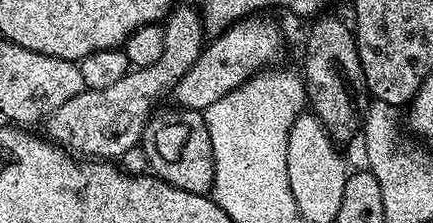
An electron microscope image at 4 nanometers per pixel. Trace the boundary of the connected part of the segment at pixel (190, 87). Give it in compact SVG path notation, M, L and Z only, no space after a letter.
M250 16L234 22L228 30L216 35L202 49L197 63L173 85L171 97L177 101L174 103L178 107L203 112L211 104L215 104L215 100L221 100L223 96L239 88L262 68L280 63L277 61L281 58L284 46L281 30L269 16Z

